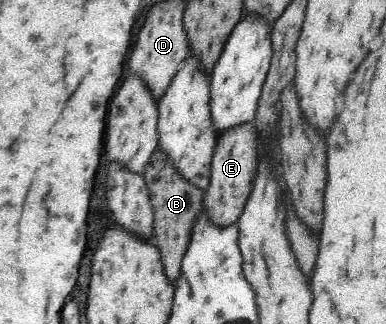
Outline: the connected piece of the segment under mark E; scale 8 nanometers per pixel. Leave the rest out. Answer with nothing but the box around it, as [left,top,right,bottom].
[202,122,259,227]

